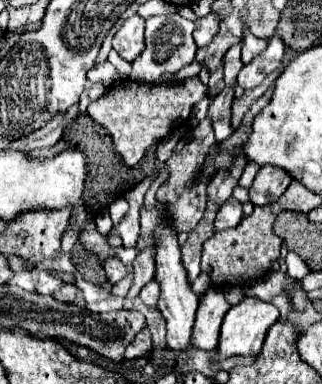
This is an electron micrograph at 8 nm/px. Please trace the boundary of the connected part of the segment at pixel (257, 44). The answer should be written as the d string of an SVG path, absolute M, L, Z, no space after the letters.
M245 25L243 26L243 29L242 63L248 65L256 55L260 55L260 53L266 49L268 41L266 41L266 39L258 39L258 37L254 37Z

